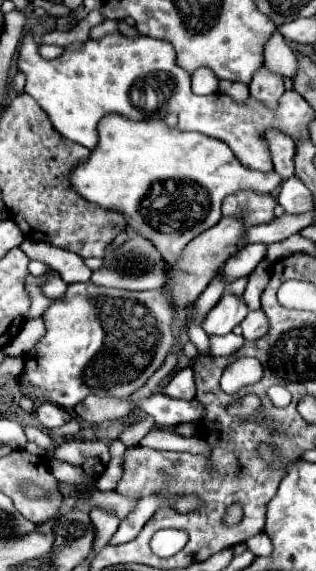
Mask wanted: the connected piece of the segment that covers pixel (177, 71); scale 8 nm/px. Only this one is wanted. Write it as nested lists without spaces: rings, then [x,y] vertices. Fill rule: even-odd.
[[[120,31],[104,35],[102,39],[88,39],[82,49],[74,51],[64,51],[60,57],[46,61],[40,57],[36,43],[32,41],[32,35],[24,35],[22,45],[20,45],[20,55],[17,59],[18,69],[26,75],[26,85],[24,91],[36,99],[36,103],[48,113],[54,129],[64,135],[66,139],[80,143],[88,149],[94,149],[98,145],[98,121],[104,115],[118,113],[128,119],[144,121],[144,119],[164,119],[168,113],[178,115],[178,129],[180,131],[198,131],[210,137],[216,137],[224,143],[230,145],[230,149],[236,153],[236,157],[258,171],[272,171],[272,157],[268,143],[264,139],[266,129],[274,129],[274,111],[268,109],[264,103],[258,99],[250,97],[246,103],[236,103],[230,95],[226,93],[212,93],[212,95],[194,95],[190,89],[190,73],[184,71],[176,63],[176,51],[168,41],[162,39],[152,39],[144,35],[128,37],[122,35]]]

